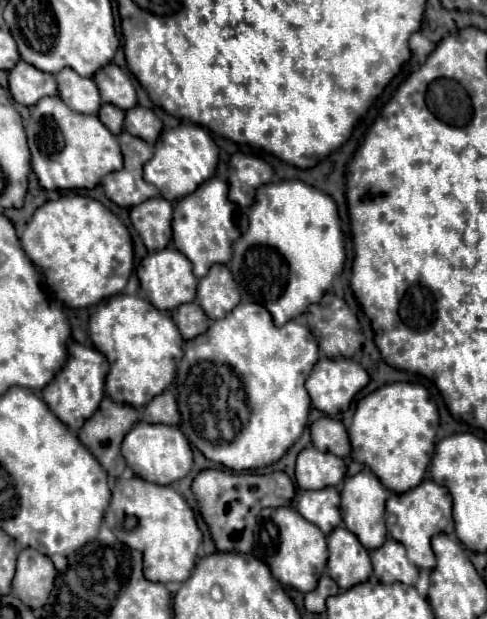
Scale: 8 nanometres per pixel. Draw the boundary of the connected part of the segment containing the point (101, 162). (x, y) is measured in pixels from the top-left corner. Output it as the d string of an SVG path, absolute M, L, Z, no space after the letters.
M57 95L43 97L31 107L25 131L31 149L31 167L39 179L39 185L47 191L93 189L107 173L123 167L117 135L113 135L97 115L75 113Z

